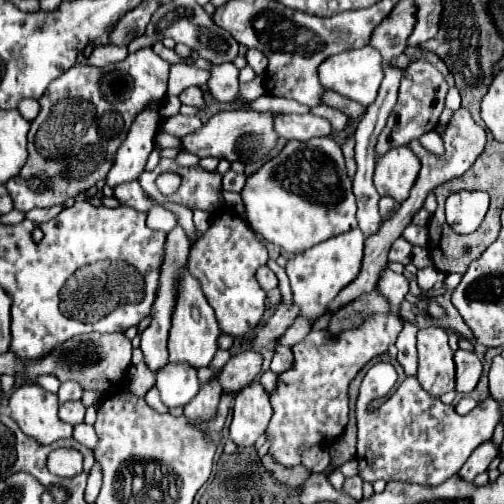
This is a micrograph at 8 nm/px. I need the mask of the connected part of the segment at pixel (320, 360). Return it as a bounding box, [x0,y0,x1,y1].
[268,314,402,466]

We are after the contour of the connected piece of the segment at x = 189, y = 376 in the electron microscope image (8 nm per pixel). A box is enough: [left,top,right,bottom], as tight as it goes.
[156,362,198,408]

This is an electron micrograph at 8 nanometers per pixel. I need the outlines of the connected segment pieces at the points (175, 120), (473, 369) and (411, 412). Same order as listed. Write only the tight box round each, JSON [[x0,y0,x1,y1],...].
[[162,114,202,138],[454,348,482,394],[356,362,500,486]]

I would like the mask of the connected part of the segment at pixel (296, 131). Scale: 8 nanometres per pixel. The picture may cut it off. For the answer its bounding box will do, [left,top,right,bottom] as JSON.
[274,114,332,142]

